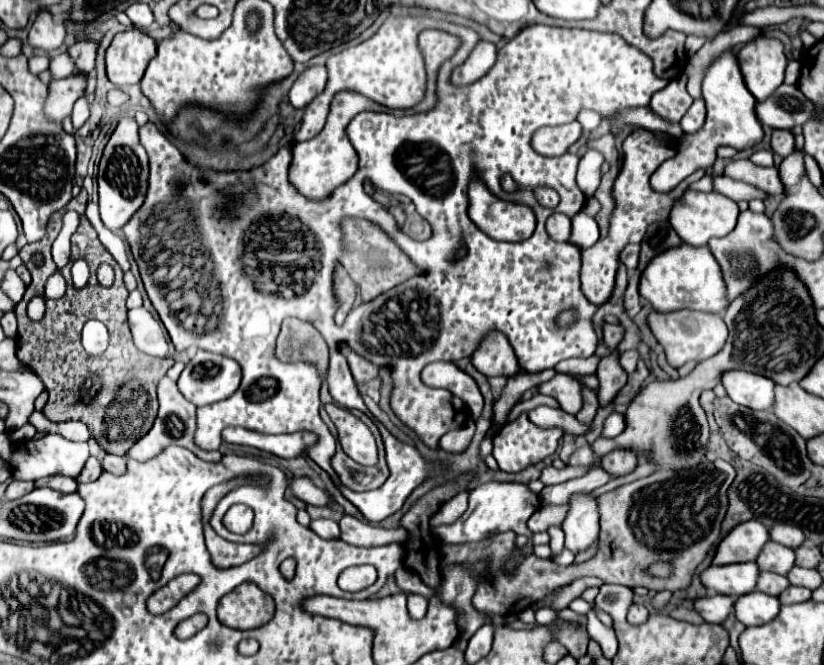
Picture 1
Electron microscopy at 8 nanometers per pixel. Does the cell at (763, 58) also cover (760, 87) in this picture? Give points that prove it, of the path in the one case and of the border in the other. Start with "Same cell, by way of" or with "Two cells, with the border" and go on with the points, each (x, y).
Same cell, by way of (765, 88)

